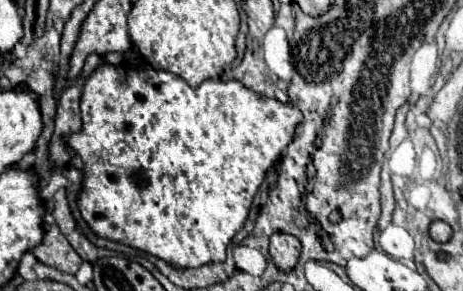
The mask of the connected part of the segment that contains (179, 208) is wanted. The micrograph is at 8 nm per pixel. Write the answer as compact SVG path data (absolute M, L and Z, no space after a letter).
M103 61L89 77L81 93L81 129L77 133L71 133L67 139L67 147L83 161L83 181L81 189L77 193L77 209L81 217L87 221L87 225L93 229L97 237L105 237L111 241L119 241L125 245L131 245L133 249L145 251L149 255L155 255L163 259L165 263L177 267L177 269L195 269L197 265L205 263L221 263L225 261L225 249L235 237L235 233L243 227L249 207L253 203L253 197L259 189L259 185L265 179L265 173L273 167L273 163L279 159L281 151L291 143L295 125L301 121L301 111L291 105L283 105L277 99L261 97L259 93L253 93L251 89L245 89L239 81L221 81L221 79L207 79L197 89L191 89L179 75L169 71L157 71L147 65L127 73L125 65L111 65Z

